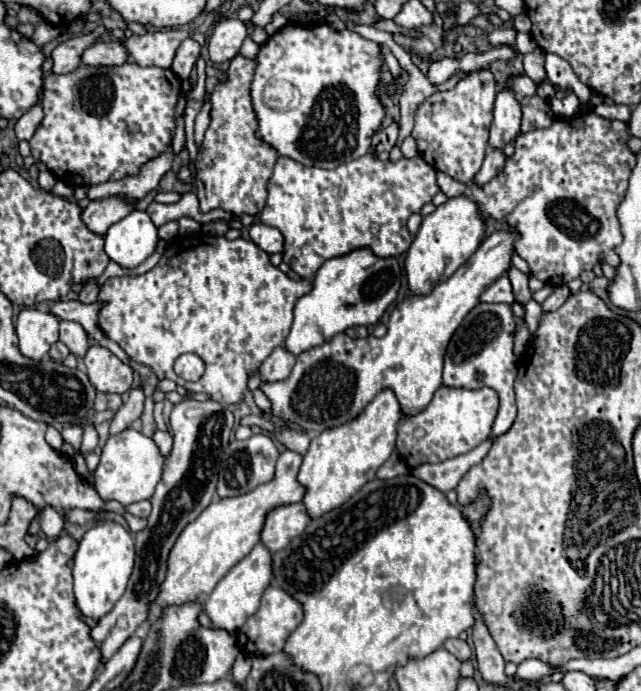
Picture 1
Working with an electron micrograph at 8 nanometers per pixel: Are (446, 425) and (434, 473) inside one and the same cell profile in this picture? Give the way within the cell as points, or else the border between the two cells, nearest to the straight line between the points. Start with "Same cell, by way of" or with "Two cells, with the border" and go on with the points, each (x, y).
Two cells, with the border (411, 472), (423, 464), (436, 464), (445, 460), (451, 460), (451, 458), (456, 458), (461, 454), (467, 454), (467, 452), (474, 450), (491, 436)

